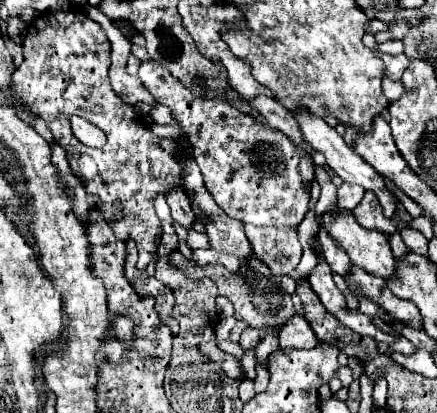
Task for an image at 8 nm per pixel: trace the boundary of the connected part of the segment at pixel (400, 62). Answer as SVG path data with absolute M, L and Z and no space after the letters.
M378 49L374 51L374 55L378 55L378 57L384 61L384 65L386 65L386 75L388 75L392 81L398 81L398 79L402 77L404 69L406 69L408 63L410 63L404 55L384 55L384 53L380 53Z

